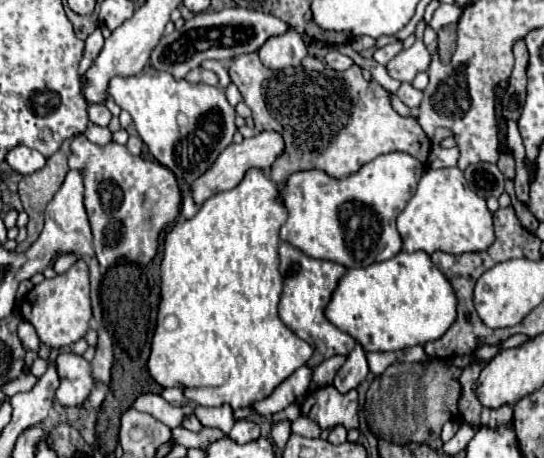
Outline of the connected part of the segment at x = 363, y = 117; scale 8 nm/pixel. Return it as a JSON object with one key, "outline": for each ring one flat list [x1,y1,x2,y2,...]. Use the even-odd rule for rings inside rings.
{"outline":[[250,54,236,56,228,66,228,74,252,110,256,130,274,130,284,138,284,150,270,166,270,176,280,186,286,184,292,172,304,170,322,170,342,180,376,156,390,152,406,152,426,164,430,140,416,118,396,114,390,106,390,92,376,82,366,82,356,64,344,72,332,68,306,72,302,66,274,72,262,66,258,54]]}

